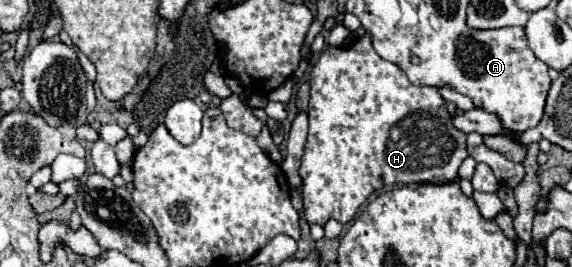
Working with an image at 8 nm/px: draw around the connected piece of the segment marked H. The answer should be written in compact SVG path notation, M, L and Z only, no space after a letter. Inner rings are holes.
M364 35L360 39L356 39L350 47L328 47L326 51L322 51L320 59L316 61L312 75L310 75L310 107L308 107L308 119L310 119L310 131L308 131L308 143L306 143L306 151L302 157L302 165L300 165L300 177L304 181L302 185L302 201L304 201L304 215L308 223L318 223L318 225L326 225L328 219L336 219L342 225L346 225L348 221L354 219L356 211L360 209L360 205L378 189L382 187L390 187L396 183L448 183L454 181L458 177L458 167L460 163L468 157L466 151L466 135L458 129L452 127L450 121L450 113L446 109L446 101L440 97L436 87L416 87L408 81L406 73L390 63L384 61L382 57L378 57L378 53L374 51L370 37Z

